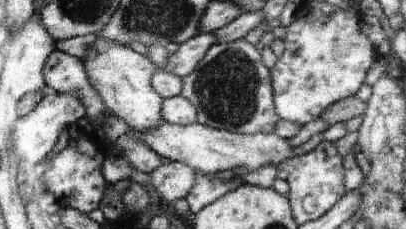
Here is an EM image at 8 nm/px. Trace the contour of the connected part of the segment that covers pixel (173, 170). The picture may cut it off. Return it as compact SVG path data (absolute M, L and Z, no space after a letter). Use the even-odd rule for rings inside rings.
M164 161L147 179L155 187L162 198L169 203L187 198L195 185L197 173L191 167L178 162Z

